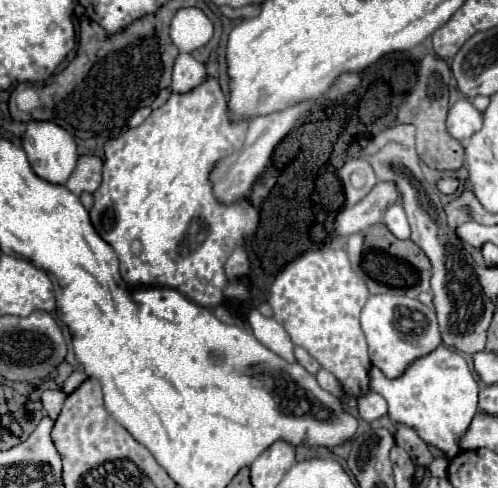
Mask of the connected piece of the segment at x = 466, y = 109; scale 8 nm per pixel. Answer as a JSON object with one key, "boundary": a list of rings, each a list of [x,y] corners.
{"boundary":[[[462,98],[450,106],[446,128],[456,140],[470,138],[474,132],[482,128],[482,114],[466,98]]]}

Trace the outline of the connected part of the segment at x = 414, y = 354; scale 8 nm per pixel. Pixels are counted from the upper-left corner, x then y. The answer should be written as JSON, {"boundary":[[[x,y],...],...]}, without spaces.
{"boundary":[[[374,294],[368,298],[366,306],[362,308],[360,326],[368,340],[372,364],[378,366],[388,378],[400,376],[412,360],[426,356],[428,352],[432,352],[434,348],[438,348],[442,344],[434,308],[424,306],[416,298]]]}

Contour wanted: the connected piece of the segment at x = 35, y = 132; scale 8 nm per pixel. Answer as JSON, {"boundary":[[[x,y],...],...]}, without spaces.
{"boundary":[[[28,122],[22,146],[28,154],[32,170],[52,182],[66,184],[76,166],[76,142],[74,136],[54,122]]]}

